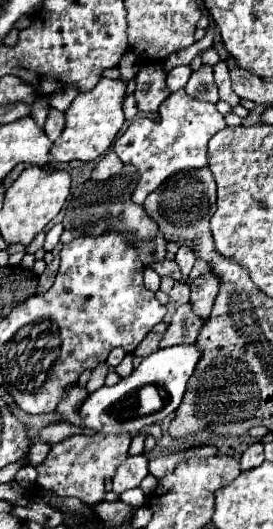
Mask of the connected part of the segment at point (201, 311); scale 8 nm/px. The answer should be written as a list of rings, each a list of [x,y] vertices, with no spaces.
[[[204,273],[200,275],[198,279],[192,279],[188,281],[190,283],[190,291],[192,291],[192,307],[194,307],[194,313],[200,315],[202,319],[206,319],[212,311],[212,303],[214,303],[214,297],[218,295],[218,289],[220,289],[220,279],[214,277],[214,273]]]

